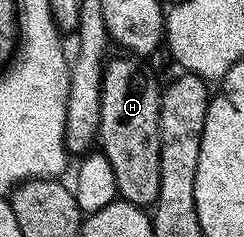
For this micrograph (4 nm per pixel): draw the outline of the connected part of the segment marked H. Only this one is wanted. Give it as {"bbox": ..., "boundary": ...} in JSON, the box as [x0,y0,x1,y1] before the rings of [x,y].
{"bbox":[98,53,161,209],"boundary":[[[119,53],[119,56],[108,58],[103,65],[103,84],[101,93],[101,113],[99,114],[98,150],[113,165],[113,177],[118,198],[127,203],[147,209],[157,201],[161,189],[161,141],[159,140],[159,96],[161,83],[146,67],[142,58],[130,53]]]}

